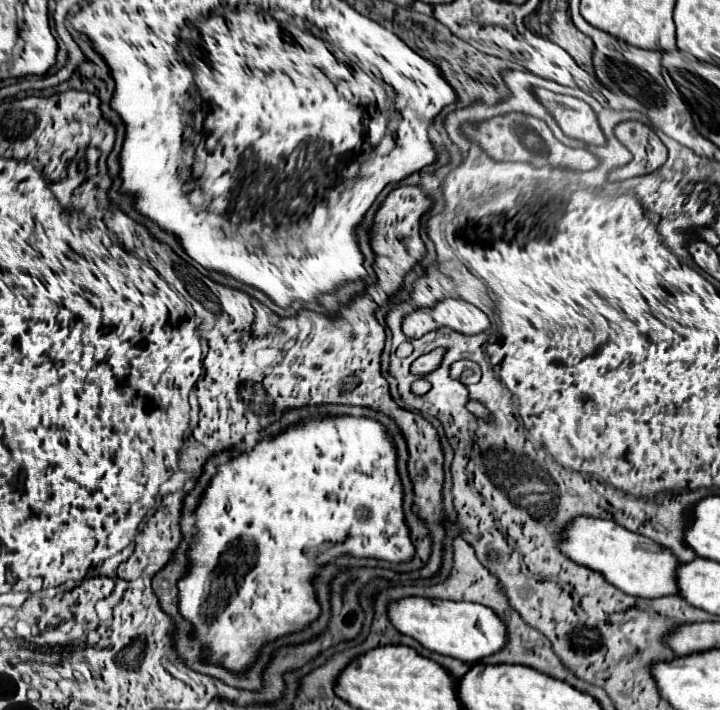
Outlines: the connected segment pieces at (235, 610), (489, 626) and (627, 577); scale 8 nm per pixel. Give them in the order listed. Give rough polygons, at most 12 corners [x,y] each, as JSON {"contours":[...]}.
{"contours":[[[384,424],[218,466],[178,610],[244,674],[340,556],[414,558]],[[402,598],[392,624],[424,648],[476,664],[508,644],[474,602]],[[612,520],[568,524],[560,548],[626,594],[678,594],[680,560]]]}

